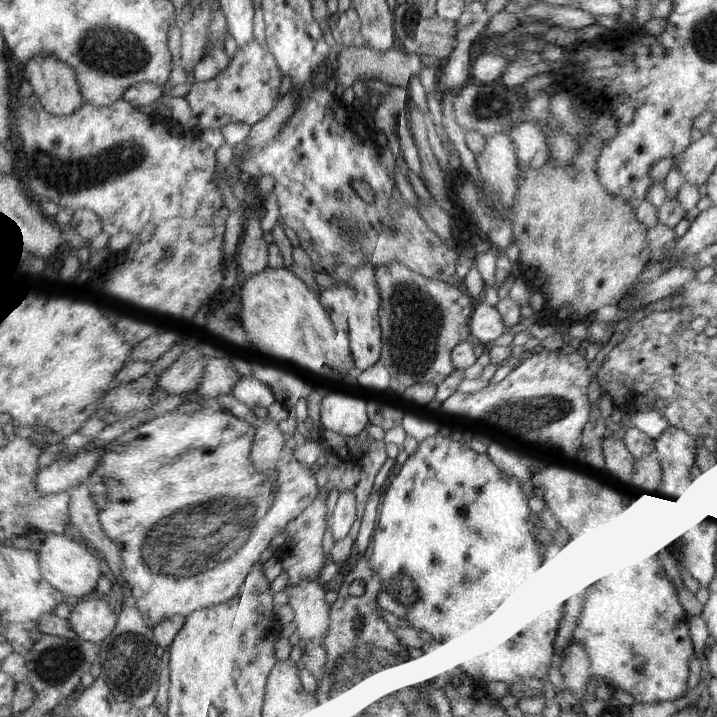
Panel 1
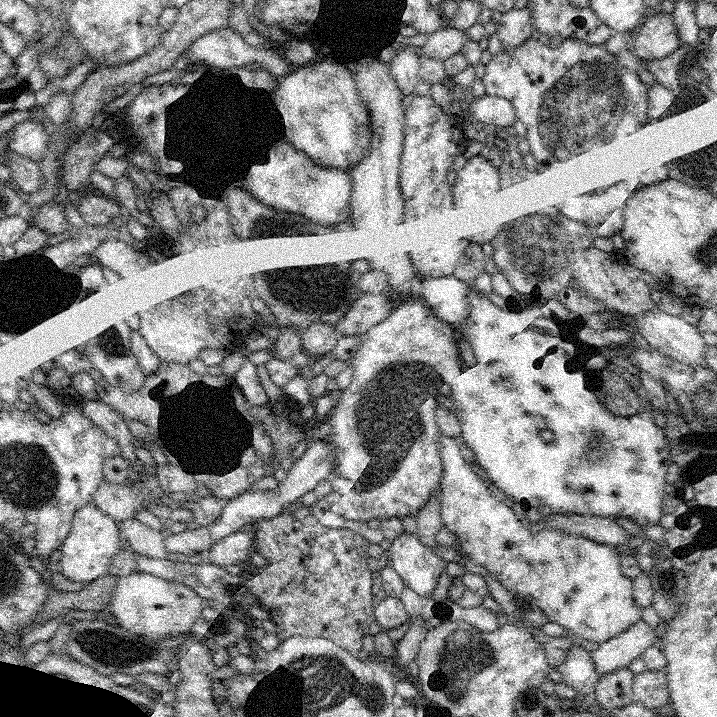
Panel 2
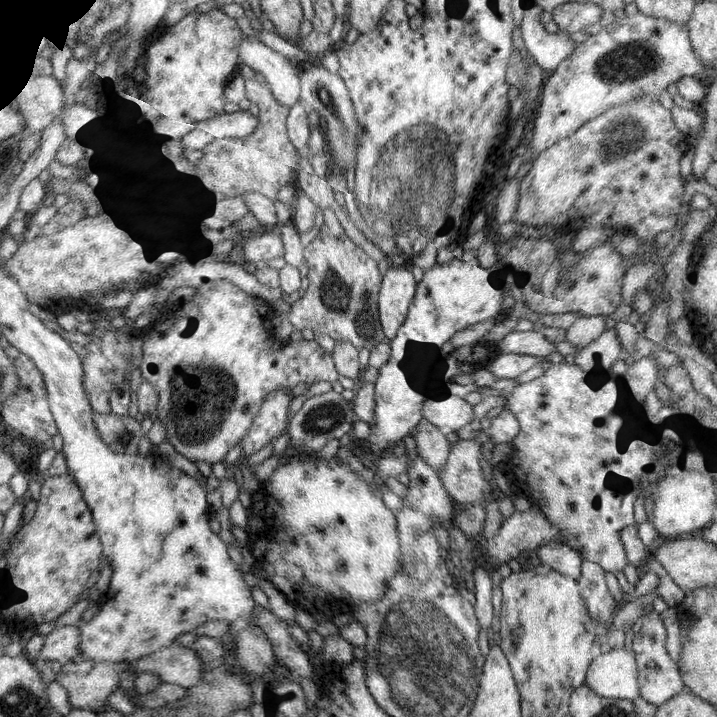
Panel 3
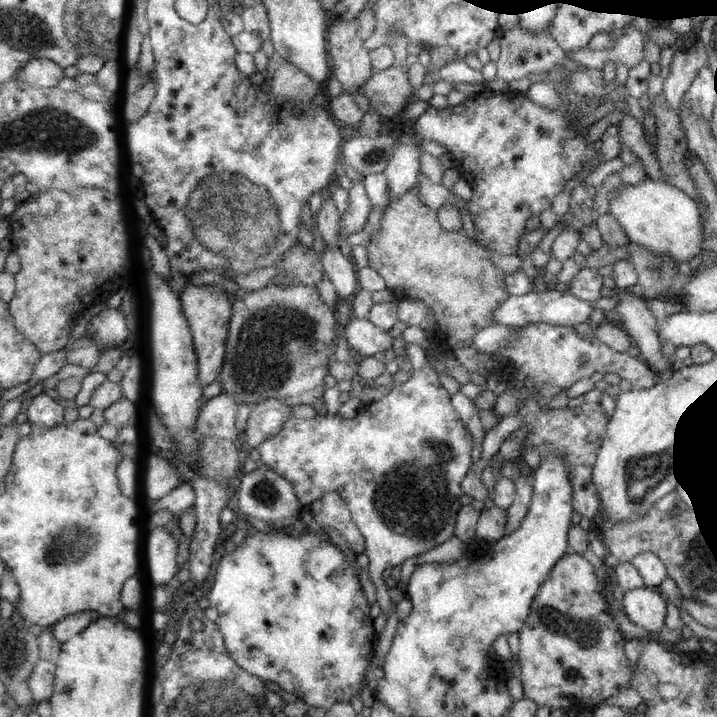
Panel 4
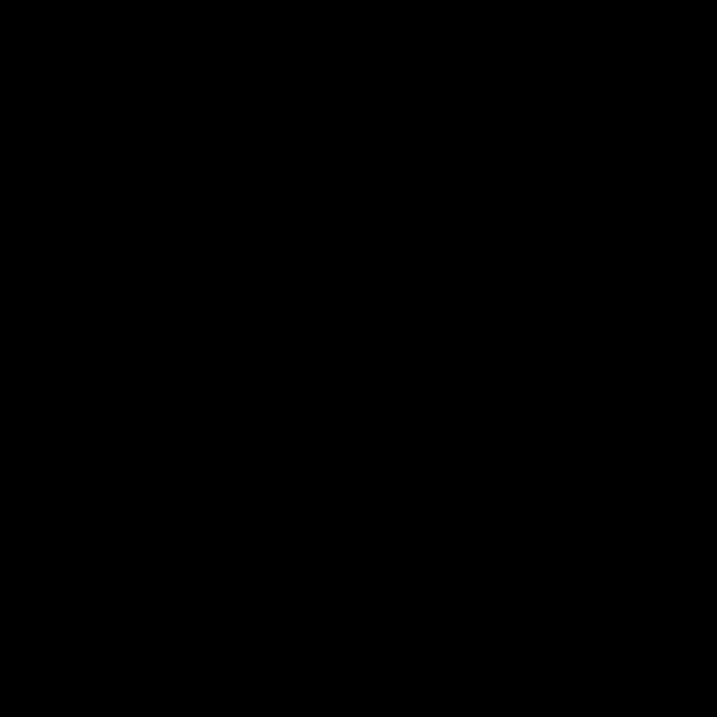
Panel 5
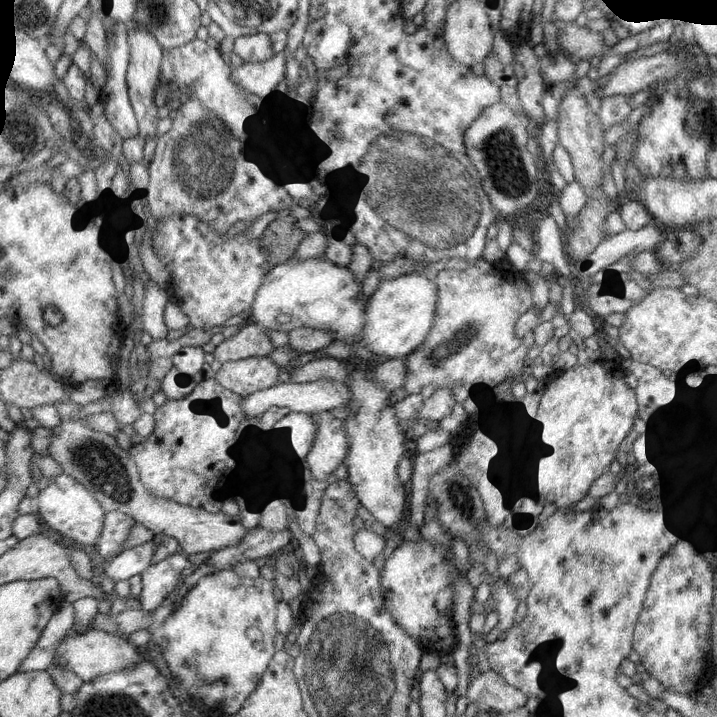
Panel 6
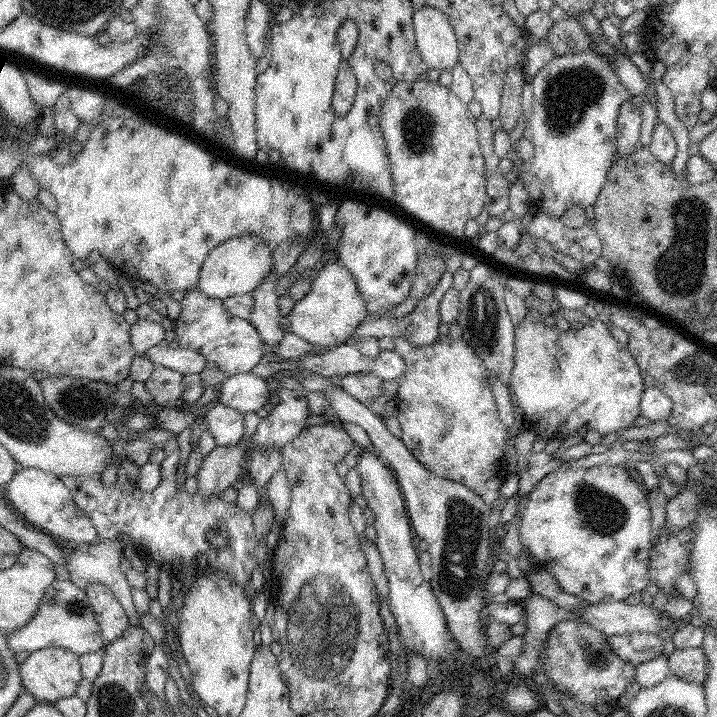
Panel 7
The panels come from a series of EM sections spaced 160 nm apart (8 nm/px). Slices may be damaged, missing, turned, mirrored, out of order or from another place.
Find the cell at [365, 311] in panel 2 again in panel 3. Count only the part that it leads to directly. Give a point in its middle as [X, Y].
[345, 356]

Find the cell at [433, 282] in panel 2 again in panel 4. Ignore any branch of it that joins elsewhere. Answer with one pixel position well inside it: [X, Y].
[263, 496]

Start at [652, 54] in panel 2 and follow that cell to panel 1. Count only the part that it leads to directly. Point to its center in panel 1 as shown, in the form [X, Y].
[92, 621]

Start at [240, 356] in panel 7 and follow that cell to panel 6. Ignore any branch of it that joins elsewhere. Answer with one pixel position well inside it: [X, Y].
[248, 376]

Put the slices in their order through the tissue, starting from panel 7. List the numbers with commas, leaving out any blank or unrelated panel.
7, 6, 3, 4, 1, 2

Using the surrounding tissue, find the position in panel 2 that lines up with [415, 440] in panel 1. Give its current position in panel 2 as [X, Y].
[487, 310]

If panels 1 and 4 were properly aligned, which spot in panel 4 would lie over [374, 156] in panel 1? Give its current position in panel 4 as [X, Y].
[275, 149]

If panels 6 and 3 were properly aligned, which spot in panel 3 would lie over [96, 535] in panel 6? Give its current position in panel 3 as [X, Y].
[656, 537]

